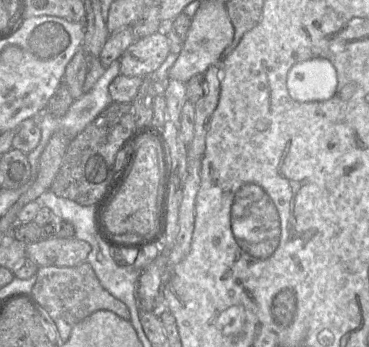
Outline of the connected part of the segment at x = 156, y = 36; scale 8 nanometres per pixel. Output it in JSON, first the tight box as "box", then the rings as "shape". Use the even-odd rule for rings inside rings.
{"box":[119,29,170,78],"shape":[[[165,29],[137,39],[119,59],[120,74],[142,78],[155,77],[169,53],[170,45]]]}

